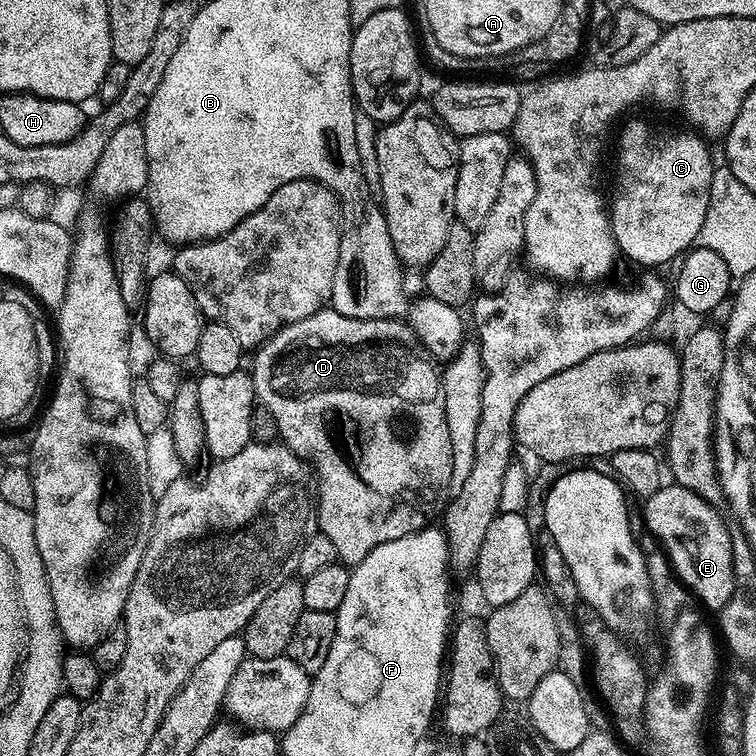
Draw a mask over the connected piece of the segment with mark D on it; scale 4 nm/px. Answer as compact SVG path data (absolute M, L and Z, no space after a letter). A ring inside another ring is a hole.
M325 306L319 312L310 314L310 318L302 318L298 322L280 328L269 340L265 340L259 348L255 349L253 356L256 357L252 360L250 375L254 382L257 401L263 408L270 410L270 414L274 414L274 422L278 422L279 439L282 443L290 451L307 458L314 467L314 474L318 479L318 528L326 534L326 538L330 538L330 542L334 542L334 550L339 563L354 566L362 562L362 558L366 558L366 554L370 554L374 546L382 542L394 542L394 538L406 538L406 534L411 532L420 532L435 521L432 520L435 516L437 519L454 484L451 470L454 461L451 453L450 431L446 426L446 406L443 400L441 373L438 368L436 370L437 365L425 355L424 346L416 337L416 329L411 323L403 319L346 318L346 314L338 314L330 306ZM399 416L405 416L410 423L416 424L416 437L409 444L400 440L395 426L392 425L392 420L398 419Z

